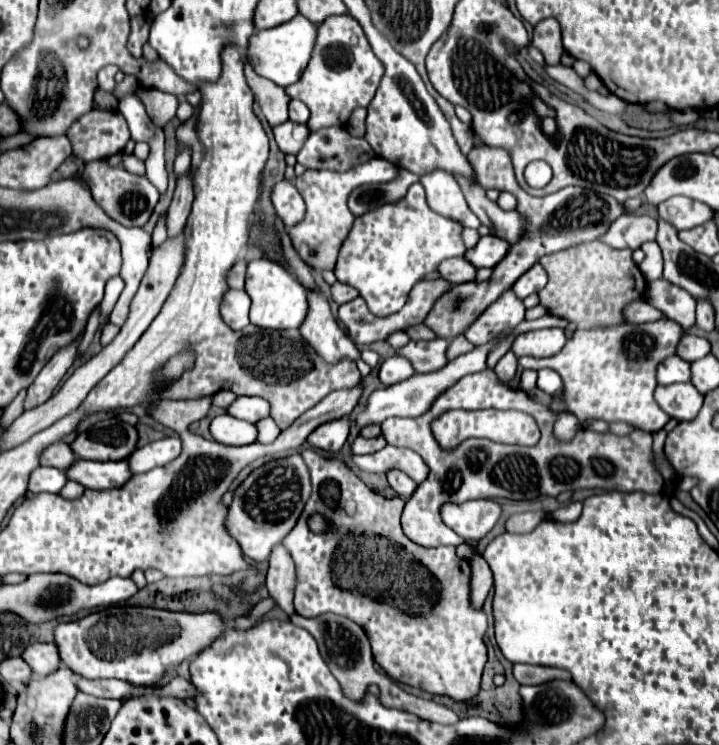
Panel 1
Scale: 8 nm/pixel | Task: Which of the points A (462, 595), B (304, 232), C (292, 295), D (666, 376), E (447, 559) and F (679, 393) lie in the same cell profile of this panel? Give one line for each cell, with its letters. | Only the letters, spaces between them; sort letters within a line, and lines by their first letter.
A E
B
C
D
F

